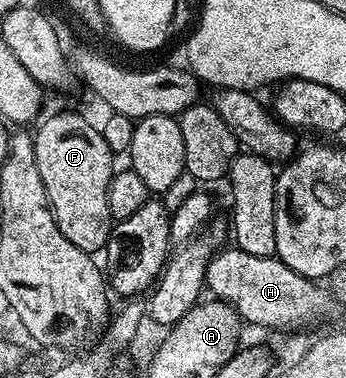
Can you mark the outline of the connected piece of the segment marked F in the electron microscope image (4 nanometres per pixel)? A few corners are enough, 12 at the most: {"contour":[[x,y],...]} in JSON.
{"contour":[[78,113],[39,121],[48,206],[78,250],[114,227],[114,154]]}

